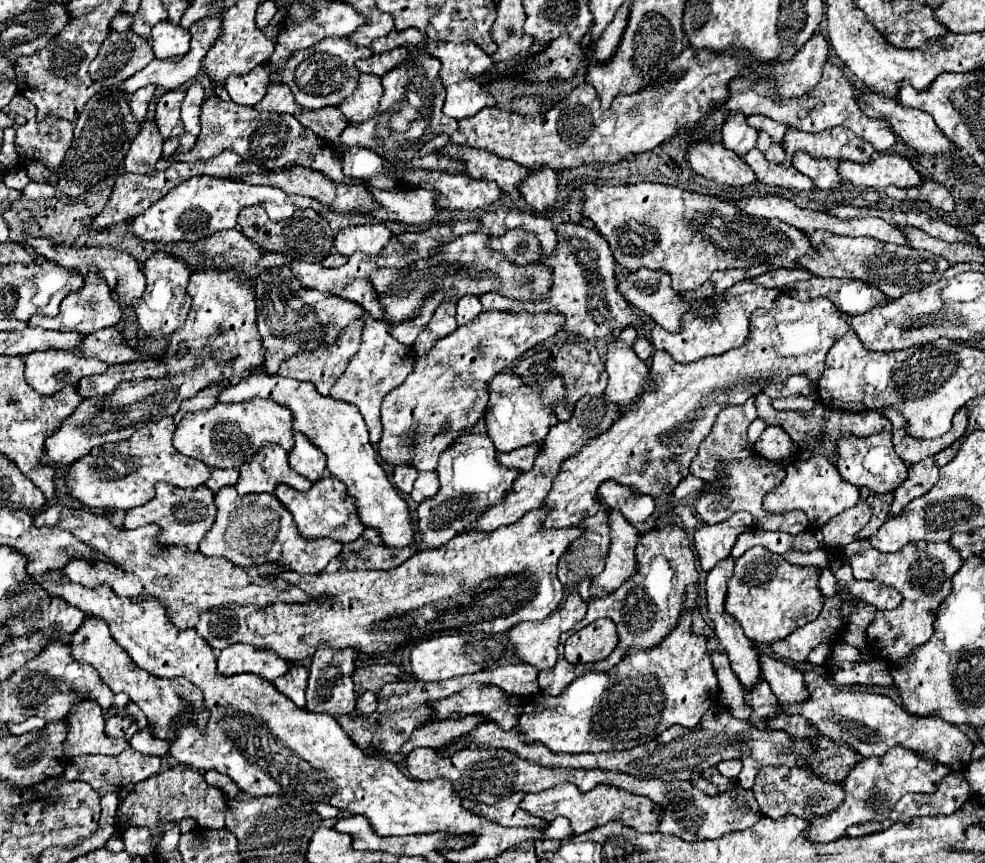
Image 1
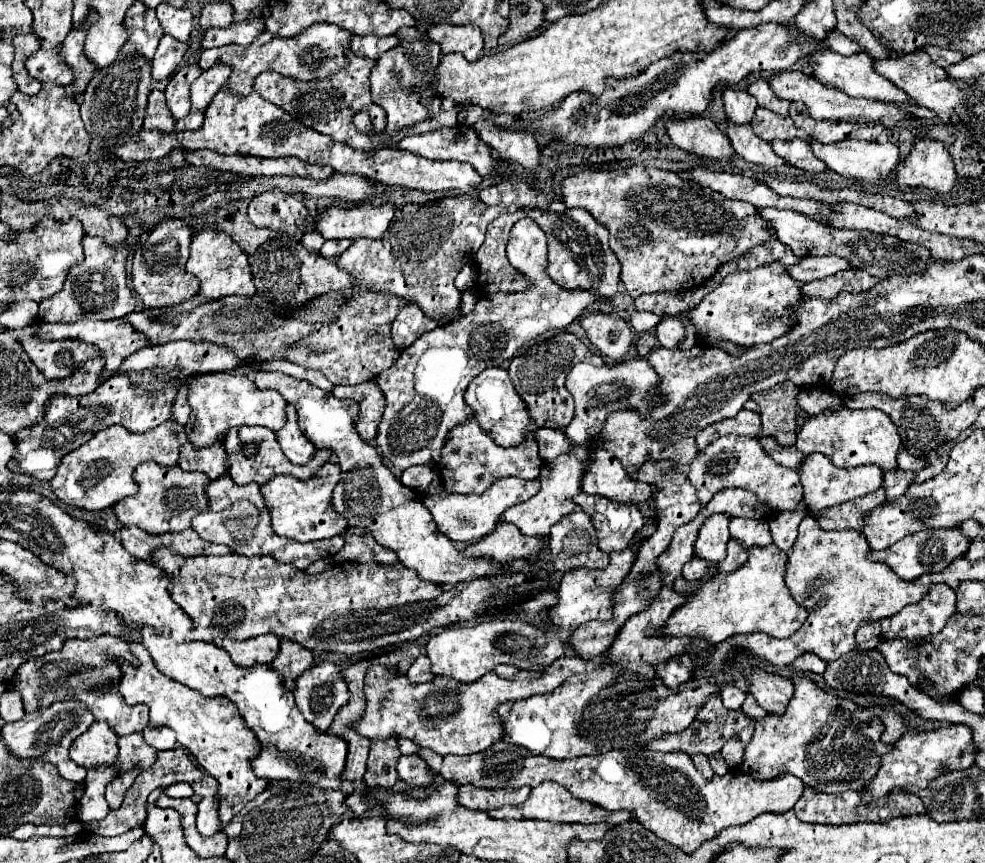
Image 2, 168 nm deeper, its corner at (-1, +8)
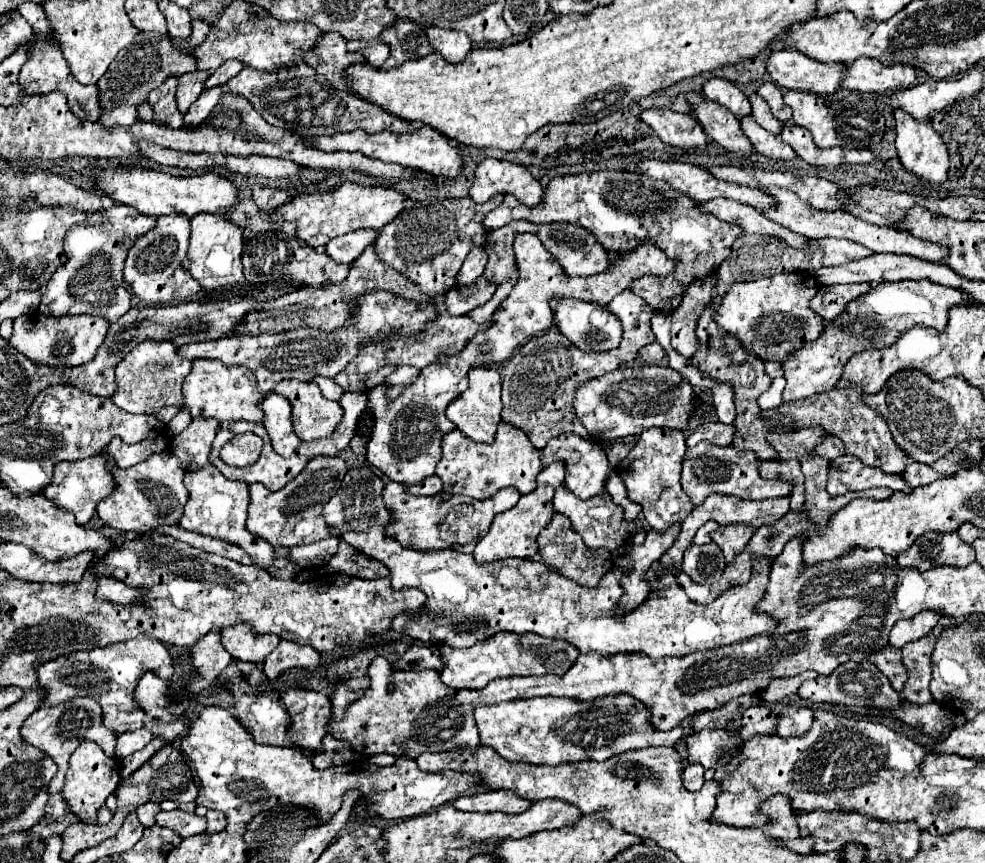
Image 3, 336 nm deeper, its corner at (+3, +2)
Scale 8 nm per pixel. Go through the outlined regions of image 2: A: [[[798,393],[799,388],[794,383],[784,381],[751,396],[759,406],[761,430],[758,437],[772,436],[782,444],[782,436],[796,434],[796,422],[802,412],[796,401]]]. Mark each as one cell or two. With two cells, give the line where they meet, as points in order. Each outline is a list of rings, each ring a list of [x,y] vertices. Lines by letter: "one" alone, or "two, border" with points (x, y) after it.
A: one

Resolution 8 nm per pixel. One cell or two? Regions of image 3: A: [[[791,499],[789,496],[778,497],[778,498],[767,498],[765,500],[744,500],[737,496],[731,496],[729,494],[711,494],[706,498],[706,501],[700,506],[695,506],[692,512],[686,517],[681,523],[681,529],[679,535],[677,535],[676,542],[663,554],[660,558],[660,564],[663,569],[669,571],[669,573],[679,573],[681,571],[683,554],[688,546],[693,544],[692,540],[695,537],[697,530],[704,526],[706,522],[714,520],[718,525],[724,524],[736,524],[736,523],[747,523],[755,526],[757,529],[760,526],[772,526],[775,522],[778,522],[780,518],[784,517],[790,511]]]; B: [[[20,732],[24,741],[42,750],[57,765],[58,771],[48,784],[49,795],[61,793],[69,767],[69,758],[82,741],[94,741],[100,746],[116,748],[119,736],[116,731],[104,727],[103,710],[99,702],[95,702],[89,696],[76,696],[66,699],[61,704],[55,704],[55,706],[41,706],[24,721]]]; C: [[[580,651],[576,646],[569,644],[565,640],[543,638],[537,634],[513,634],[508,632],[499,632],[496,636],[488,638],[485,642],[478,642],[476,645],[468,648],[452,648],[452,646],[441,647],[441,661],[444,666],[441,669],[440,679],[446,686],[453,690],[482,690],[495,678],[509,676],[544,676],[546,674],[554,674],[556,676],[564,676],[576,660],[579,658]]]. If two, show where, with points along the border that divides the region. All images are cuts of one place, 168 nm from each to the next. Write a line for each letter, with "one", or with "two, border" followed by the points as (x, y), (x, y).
A: one
B: one
C: one

